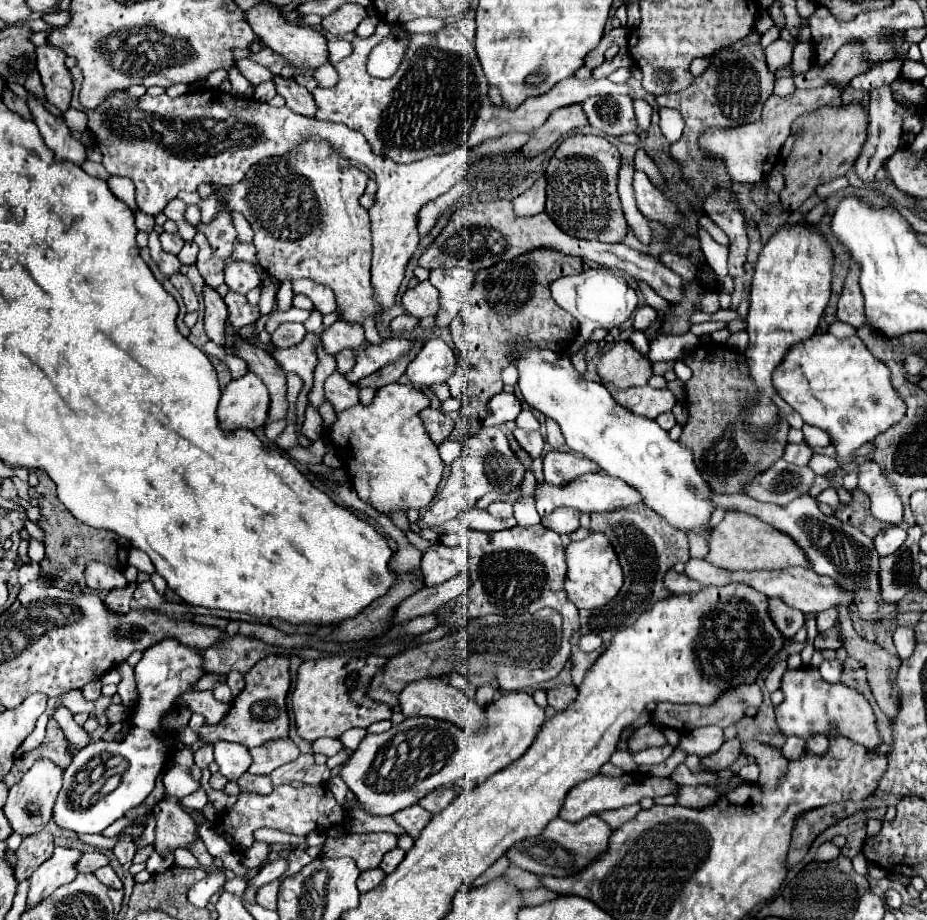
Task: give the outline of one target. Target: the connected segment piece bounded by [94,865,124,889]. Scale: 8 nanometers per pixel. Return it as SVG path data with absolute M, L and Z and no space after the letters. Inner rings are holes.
M108 865L108 867L100 867L100 871L94 871L96 873L96 877L104 883L104 885L108 885L108 887L112 887L112 889L122 889L124 887L124 883L122 883L122 879L114 873L114 869Z

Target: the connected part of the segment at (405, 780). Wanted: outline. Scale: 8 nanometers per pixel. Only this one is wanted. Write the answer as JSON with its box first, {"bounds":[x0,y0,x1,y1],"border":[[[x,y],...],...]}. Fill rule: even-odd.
{"bounds":[340,691,546,815],"border":[[[526,691],[504,693],[486,705],[484,715],[484,727],[476,733],[466,733],[450,721],[432,717],[408,717],[380,735],[370,733],[362,739],[346,767],[340,771],[340,777],[356,793],[356,799],[368,813],[392,815],[418,803],[430,791],[452,785],[460,777],[482,783],[512,761],[520,759],[546,721],[544,709],[538,707]],[[396,757],[406,759],[402,761],[400,771],[396,771]]]}

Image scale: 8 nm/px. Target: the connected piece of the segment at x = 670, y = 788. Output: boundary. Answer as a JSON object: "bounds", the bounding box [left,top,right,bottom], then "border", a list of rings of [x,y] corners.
{"bounds":[560,773,682,823],"border":[[[598,773],[592,779],[586,779],[582,783],[578,783],[576,787],[572,787],[572,791],[568,791],[564,805],[560,809],[560,817],[564,821],[570,823],[578,823],[590,815],[598,815],[610,809],[620,809],[620,807],[628,807],[634,803],[640,803],[644,797],[656,799],[656,797],[664,797],[670,793],[676,793],[682,785],[672,781],[670,777],[652,777],[652,775],[644,775],[644,773],[624,773],[622,777],[610,777],[610,775],[602,775]]]}

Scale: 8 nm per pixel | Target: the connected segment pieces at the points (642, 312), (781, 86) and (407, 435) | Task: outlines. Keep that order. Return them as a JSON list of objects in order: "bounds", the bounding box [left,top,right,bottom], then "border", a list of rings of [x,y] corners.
[{"bounds":[634,307,656,329],"border":[[[642,307],[642,309],[638,309],[636,311],[636,315],[634,315],[634,327],[638,327],[638,329],[650,329],[652,327],[652,323],[656,321],[656,311],[652,309],[652,307]]]},{"bounds":[774,77,794,95],"border":[[[782,77],[782,79],[776,79],[774,83],[774,93],[776,95],[790,95],[794,91],[794,81],[790,77]]]},{"bounds":[330,383,444,513],"border":[[[390,383],[376,391],[372,405],[356,405],[338,413],[330,429],[330,441],[336,445],[348,477],[360,499],[386,513],[396,509],[426,507],[442,479],[444,463],[436,443],[426,433],[418,411],[430,405],[430,399],[412,385]]]}]

